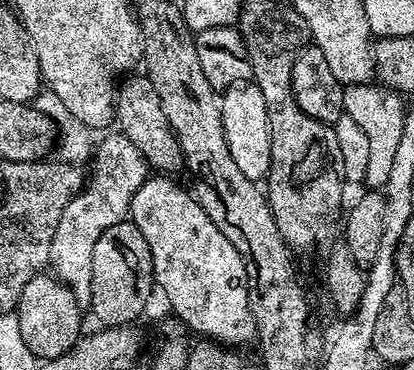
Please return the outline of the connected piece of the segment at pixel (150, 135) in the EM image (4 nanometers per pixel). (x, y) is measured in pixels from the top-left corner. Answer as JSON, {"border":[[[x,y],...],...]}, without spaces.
{"border":[[[133,73],[120,80],[115,96],[115,123],[121,126],[118,127],[120,134],[126,135],[135,149],[143,153],[154,172],[177,173],[173,171],[182,170],[181,146],[167,121],[167,113],[163,113],[163,101],[159,101],[159,93],[155,93],[155,85],[151,85],[148,75]]]}

